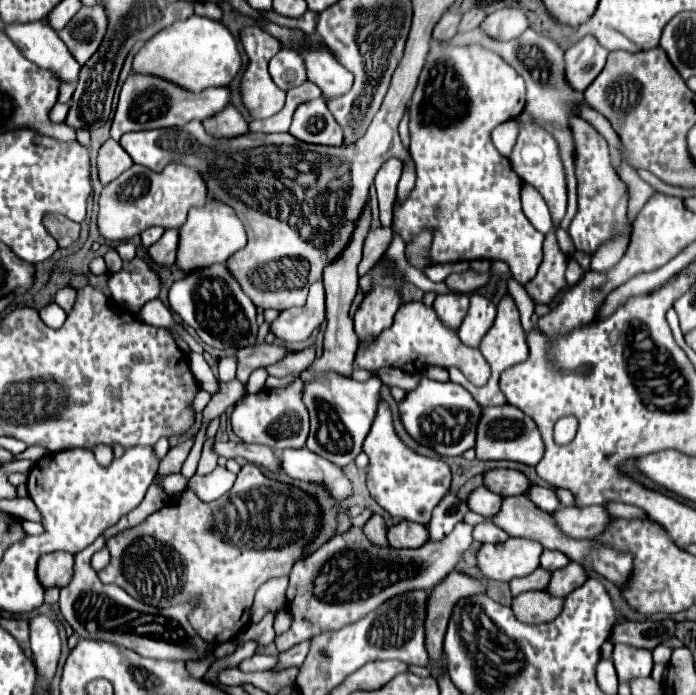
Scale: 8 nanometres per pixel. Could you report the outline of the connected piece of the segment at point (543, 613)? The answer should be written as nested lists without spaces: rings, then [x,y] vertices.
[[[531,590],[515,596],[511,608],[521,622],[539,624],[555,620],[563,610],[563,600],[561,596],[551,596],[547,590]]]

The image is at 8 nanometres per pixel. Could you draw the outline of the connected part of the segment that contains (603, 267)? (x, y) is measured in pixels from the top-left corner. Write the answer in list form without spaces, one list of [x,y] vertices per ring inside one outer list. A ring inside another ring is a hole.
[[[617,236],[615,240],[603,244],[603,246],[593,254],[593,258],[591,258],[591,270],[603,274],[603,272],[607,272],[609,268],[613,268],[613,266],[623,258],[623,254],[625,254],[625,250],[627,250],[627,242],[629,242],[627,236]]]

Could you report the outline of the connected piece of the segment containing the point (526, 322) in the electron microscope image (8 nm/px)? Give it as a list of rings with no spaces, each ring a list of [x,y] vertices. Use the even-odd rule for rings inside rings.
[[[509,278],[507,280],[507,284],[508,293],[513,297],[520,312],[522,327],[526,333],[529,333],[529,330],[535,327],[534,323],[531,321],[531,317],[534,313],[534,302],[527,294],[525,288],[521,286],[514,278]]]

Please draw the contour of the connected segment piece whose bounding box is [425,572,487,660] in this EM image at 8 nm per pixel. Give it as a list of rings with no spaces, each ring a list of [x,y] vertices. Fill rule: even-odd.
[[[451,572],[443,584],[435,586],[427,602],[427,620],[425,620],[425,646],[431,660],[437,660],[443,652],[443,636],[451,610],[461,598],[487,594],[487,580],[473,578],[465,572]]]

